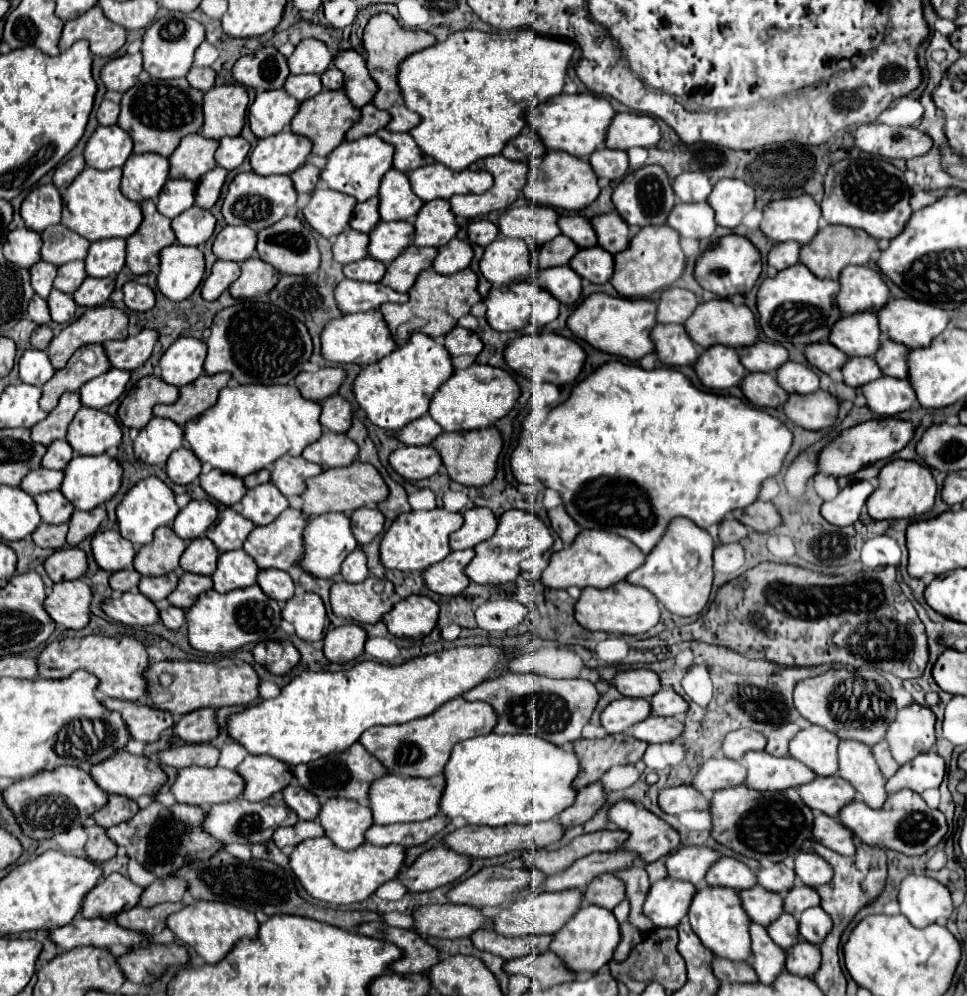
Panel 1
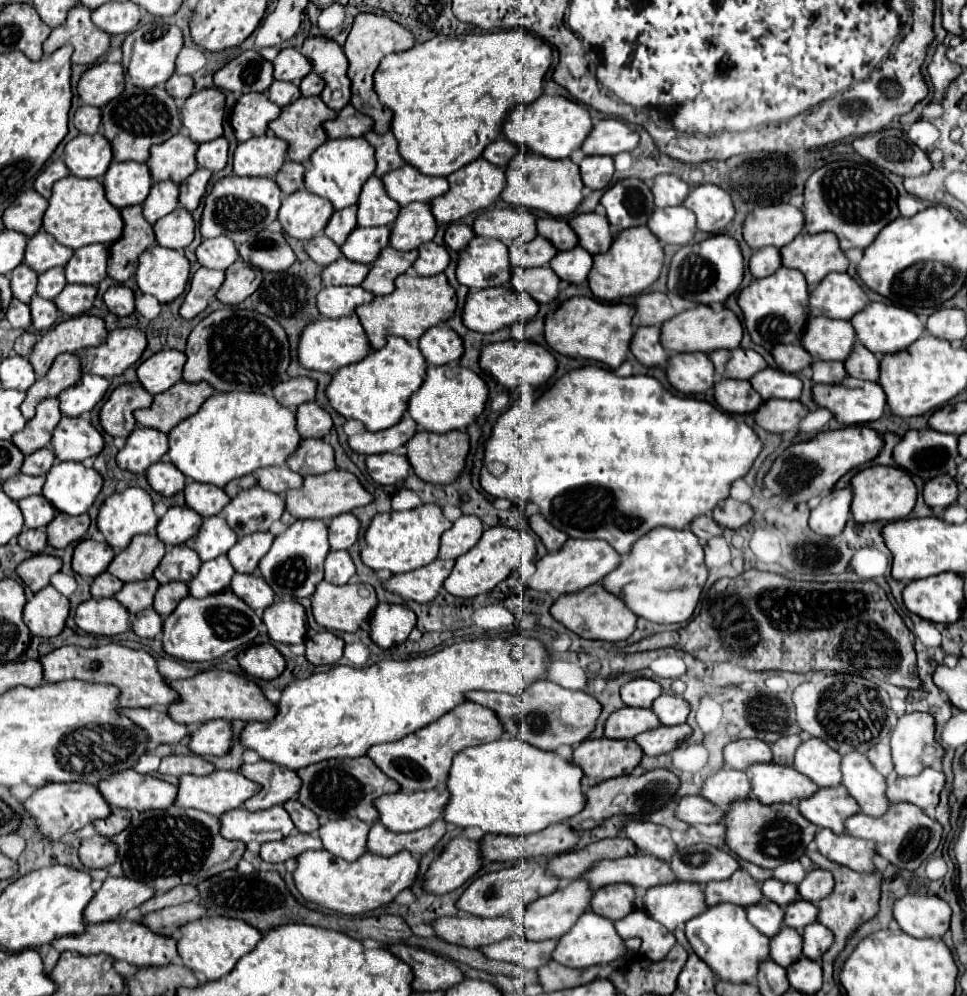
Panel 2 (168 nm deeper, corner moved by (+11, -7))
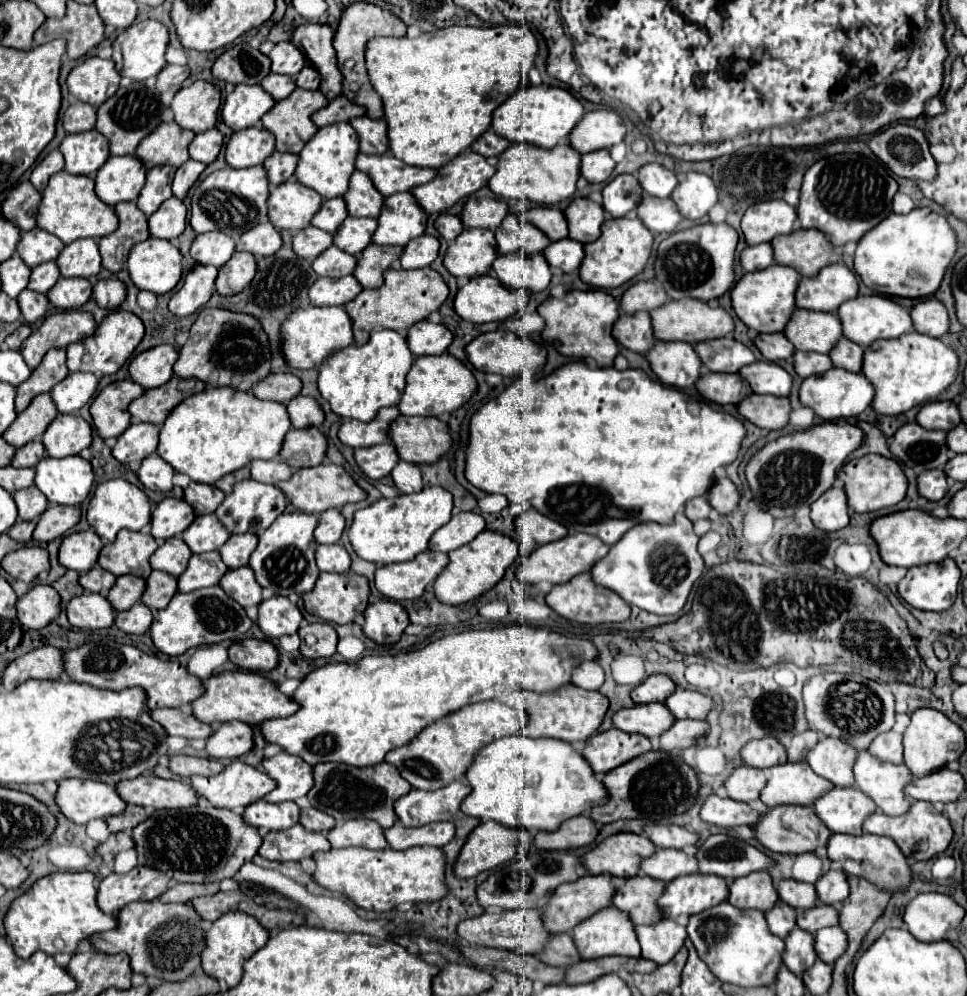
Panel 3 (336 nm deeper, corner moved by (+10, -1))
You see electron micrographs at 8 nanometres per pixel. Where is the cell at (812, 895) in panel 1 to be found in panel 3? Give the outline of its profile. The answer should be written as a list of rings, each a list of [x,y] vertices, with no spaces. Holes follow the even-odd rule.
[[[818,903],[814,909],[798,911],[798,927],[812,933],[812,935],[818,929],[832,927],[832,925],[838,925],[838,911],[832,905]]]

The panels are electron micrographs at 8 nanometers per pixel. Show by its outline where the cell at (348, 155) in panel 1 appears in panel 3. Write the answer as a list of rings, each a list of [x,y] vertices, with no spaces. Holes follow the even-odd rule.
[[[334,123],[320,127],[318,133],[304,145],[304,149],[298,153],[298,165],[294,177],[318,191],[324,199],[342,197],[348,189],[350,173],[354,173],[354,157],[358,155],[358,137],[354,137],[354,129],[348,123]]]

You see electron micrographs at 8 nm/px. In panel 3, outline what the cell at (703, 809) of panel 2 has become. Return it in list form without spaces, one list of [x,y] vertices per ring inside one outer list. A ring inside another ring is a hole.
[[[710,795],[702,805],[700,817],[706,823],[730,829],[730,827],[740,827],[740,825],[750,825],[752,827],[760,821],[762,813],[754,811],[746,803],[738,803],[734,799],[720,797],[720,795]]]

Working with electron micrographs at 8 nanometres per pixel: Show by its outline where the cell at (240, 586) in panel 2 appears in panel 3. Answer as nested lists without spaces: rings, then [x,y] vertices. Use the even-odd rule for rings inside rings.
[[[240,567],[234,571],[226,571],[226,575],[218,583],[226,595],[238,601],[242,607],[258,605],[262,601],[262,587],[254,579],[254,571],[250,567]]]

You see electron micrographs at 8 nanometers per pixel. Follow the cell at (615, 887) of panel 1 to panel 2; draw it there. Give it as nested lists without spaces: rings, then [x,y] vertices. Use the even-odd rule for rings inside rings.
[[[627,883],[605,885],[593,893],[591,911],[611,921],[617,921],[635,909],[635,901],[637,897],[635,897],[633,885],[627,885]]]

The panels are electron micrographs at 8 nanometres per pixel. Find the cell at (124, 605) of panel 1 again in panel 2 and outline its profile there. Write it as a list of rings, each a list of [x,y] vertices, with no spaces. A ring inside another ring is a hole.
[[[89,599],[75,611],[79,629],[93,635],[119,635],[131,629],[129,611],[115,599]]]

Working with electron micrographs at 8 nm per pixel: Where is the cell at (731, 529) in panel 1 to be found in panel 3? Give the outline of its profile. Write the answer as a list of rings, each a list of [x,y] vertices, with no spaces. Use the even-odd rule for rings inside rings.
[[[694,497],[692,501],[688,501],[684,505],[684,515],[690,519],[690,521],[696,521],[696,519],[708,519],[708,513],[710,513],[710,505],[706,501],[706,497]]]

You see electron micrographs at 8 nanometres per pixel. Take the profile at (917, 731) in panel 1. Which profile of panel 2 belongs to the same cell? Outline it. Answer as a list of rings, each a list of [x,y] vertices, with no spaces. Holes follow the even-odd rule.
[[[907,713],[899,717],[891,731],[893,765],[899,777],[917,775],[917,771],[929,767],[941,751],[935,741],[935,719],[929,713]]]

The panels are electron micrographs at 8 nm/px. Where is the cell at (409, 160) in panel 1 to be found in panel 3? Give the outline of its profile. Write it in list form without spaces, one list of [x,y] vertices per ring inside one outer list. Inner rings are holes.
[[[354,117],[350,119],[358,139],[360,139],[360,153],[368,155],[382,155],[388,151],[388,137],[386,137],[386,121],[384,119],[370,119],[370,117]]]

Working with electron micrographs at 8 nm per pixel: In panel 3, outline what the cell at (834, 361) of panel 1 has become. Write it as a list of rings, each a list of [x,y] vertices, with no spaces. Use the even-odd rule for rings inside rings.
[[[760,333],[754,339],[754,345],[760,349],[760,353],[768,361],[778,361],[778,359],[788,359],[794,355],[794,347],[782,333]]]

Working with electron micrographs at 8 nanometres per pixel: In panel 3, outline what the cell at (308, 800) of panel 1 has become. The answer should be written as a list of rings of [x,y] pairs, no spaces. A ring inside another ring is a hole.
[[[314,807],[304,809],[304,811],[300,813],[300,823],[302,823],[308,831],[320,831],[320,833],[328,833],[328,831],[336,825],[334,817],[330,817],[328,813],[322,813],[322,811],[314,809]]]

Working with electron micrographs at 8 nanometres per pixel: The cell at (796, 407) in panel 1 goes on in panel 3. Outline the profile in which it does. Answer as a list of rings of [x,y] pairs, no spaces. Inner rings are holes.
[[[748,395],[738,405],[738,413],[762,429],[782,429],[788,425],[790,403],[786,397],[772,397],[772,395]]]

